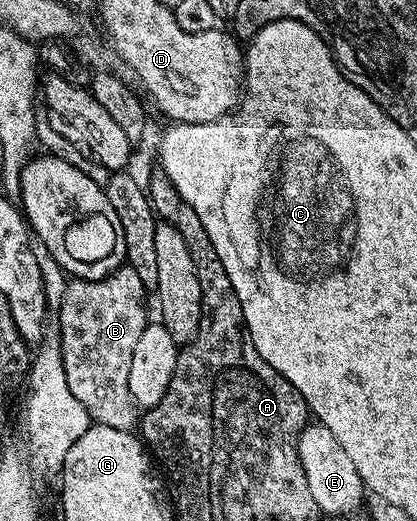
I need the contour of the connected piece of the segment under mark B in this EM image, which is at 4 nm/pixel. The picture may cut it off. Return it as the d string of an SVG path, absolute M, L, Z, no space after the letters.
M127 264L119 266L113 274L102 280L69 281L64 290L64 299L60 302L60 363L64 366L66 384L73 396L88 410L88 417L93 423L119 430L131 431L136 422L138 407L132 401L130 384L130 360L134 348L138 345L138 336L142 336L144 327L150 318L144 311L144 282L140 279L141 271Z

